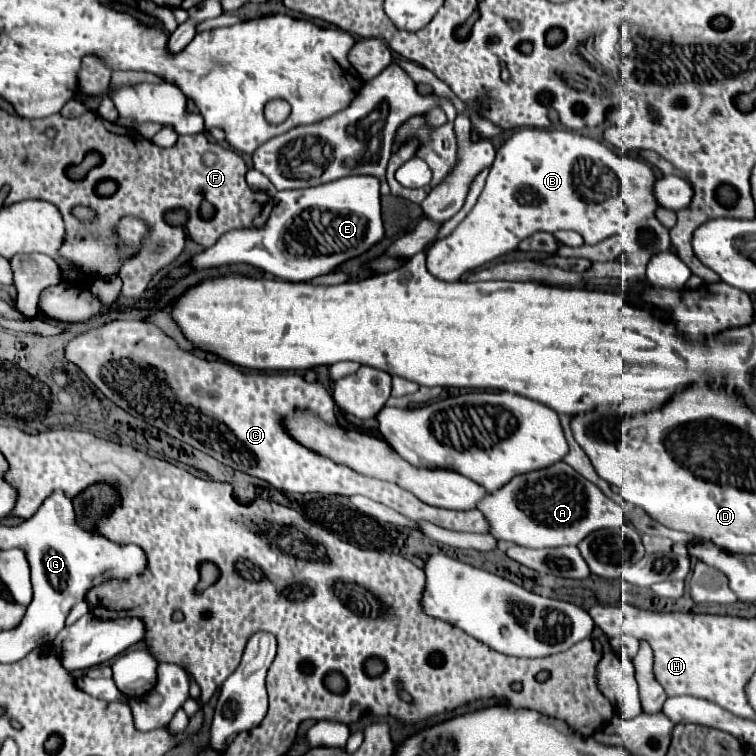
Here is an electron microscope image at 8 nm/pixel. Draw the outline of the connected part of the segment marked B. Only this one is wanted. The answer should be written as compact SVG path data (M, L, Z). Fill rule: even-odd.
M524 128L516 130L496 152L494 164L490 168L490 174L486 178L486 186L472 208L472 212L462 220L462 224L450 234L448 238L436 240L428 246L428 272L444 282L458 282L466 272L496 260L498 256L504 256L518 248L518 244L526 238L530 238L536 232L558 232L558 230L574 230L582 234L586 244L598 244L604 238L610 238L614 234L620 234L622 228L636 220L646 220L650 214L656 214L658 200L654 196L654 182L656 176L652 168L638 158L632 158L628 154L614 152L604 142L598 142L594 138L582 136L572 130L550 130L550 128ZM598 166L610 168L618 178L618 196L606 198L600 202L600 188L592 188L590 176L598 176Z

